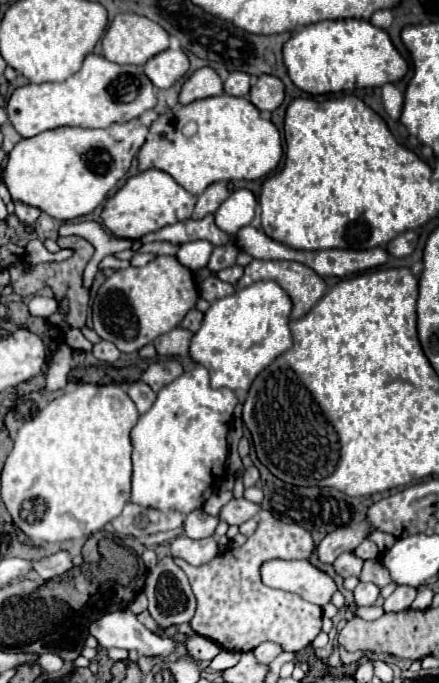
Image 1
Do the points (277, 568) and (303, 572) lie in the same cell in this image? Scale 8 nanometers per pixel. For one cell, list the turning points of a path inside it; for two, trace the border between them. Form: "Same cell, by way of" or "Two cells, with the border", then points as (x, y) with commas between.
Same cell, by way of (291, 571)

